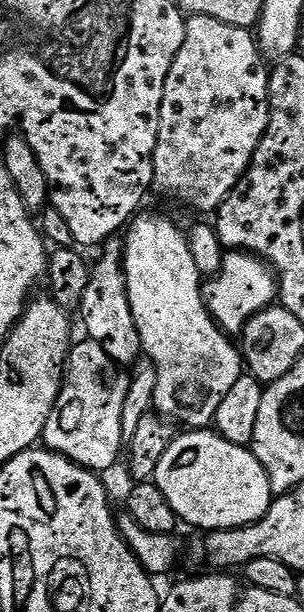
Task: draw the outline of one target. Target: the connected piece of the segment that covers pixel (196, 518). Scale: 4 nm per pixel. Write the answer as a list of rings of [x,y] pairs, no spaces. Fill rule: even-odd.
[[[187,429],[176,434],[153,481],[165,493],[165,501],[173,505],[176,516],[191,527],[200,527],[203,533],[247,527],[265,517],[273,502],[271,479],[255,452],[225,441],[214,429]]]

